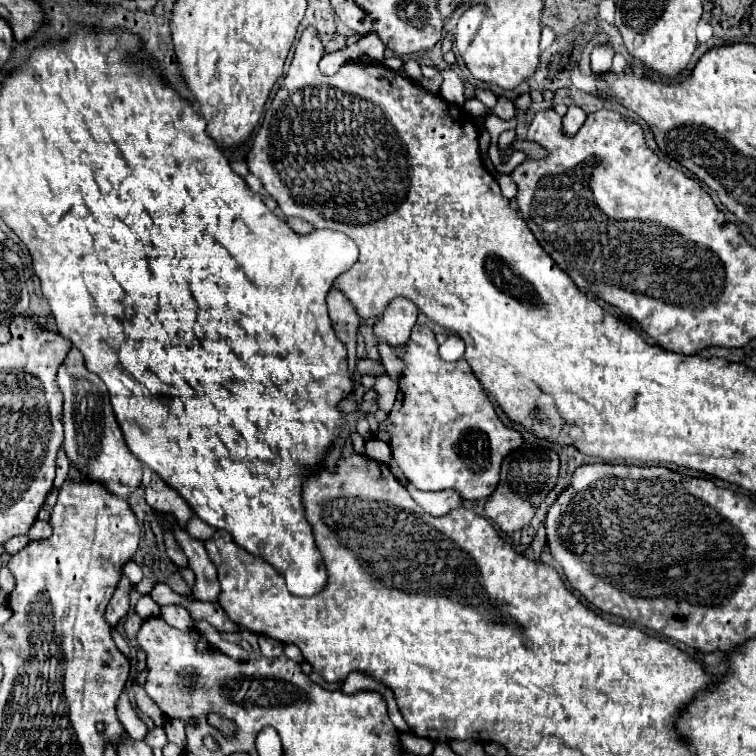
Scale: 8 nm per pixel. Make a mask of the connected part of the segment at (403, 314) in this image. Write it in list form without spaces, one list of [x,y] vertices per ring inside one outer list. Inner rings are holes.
[[[406,298],[392,300],[382,318],[374,324],[374,334],[392,348],[402,348],[408,342],[412,326],[416,324],[416,316],[418,308],[414,302]]]

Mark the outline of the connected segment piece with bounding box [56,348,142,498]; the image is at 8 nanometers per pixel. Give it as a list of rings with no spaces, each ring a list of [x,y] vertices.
[[[76,348],[68,352],[58,368],[56,382],[64,394],[64,450],[72,466],[82,474],[84,480],[100,482],[114,496],[128,498],[142,482],[142,462],[128,454],[130,450],[112,412],[104,382],[86,370],[84,358]]]

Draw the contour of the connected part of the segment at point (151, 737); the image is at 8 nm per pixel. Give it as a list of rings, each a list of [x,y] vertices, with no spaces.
[[[156,726],[152,732],[148,732],[146,734],[146,742],[152,746],[152,748],[162,748],[164,744],[166,744],[166,734],[164,734],[164,728],[160,728],[160,726]]]

